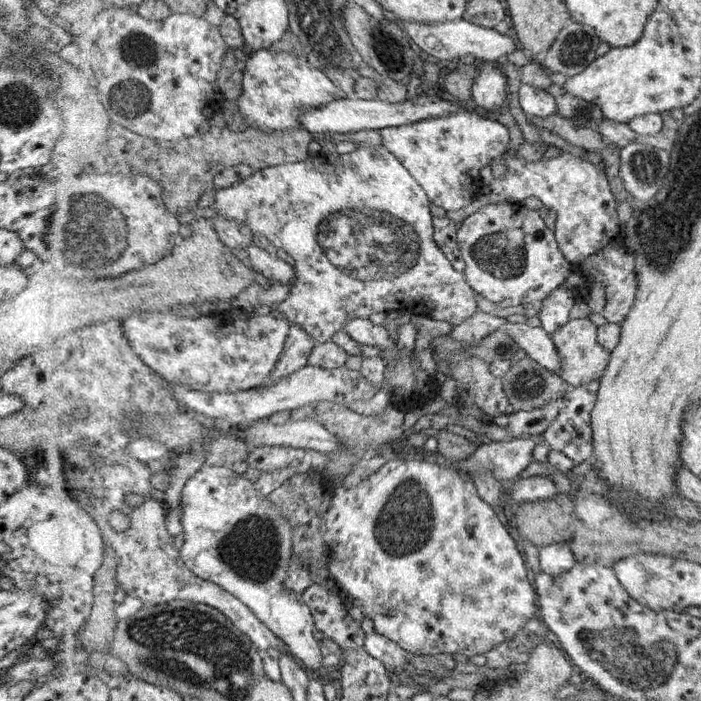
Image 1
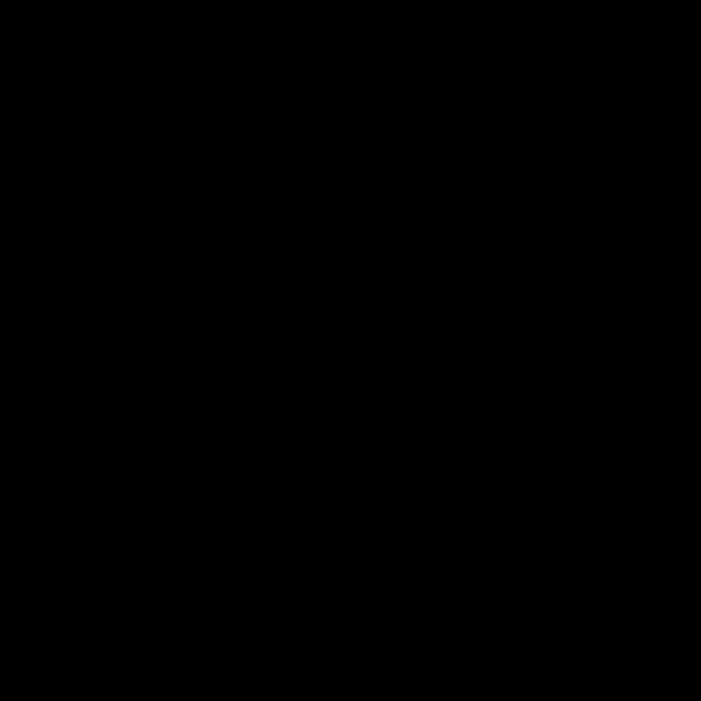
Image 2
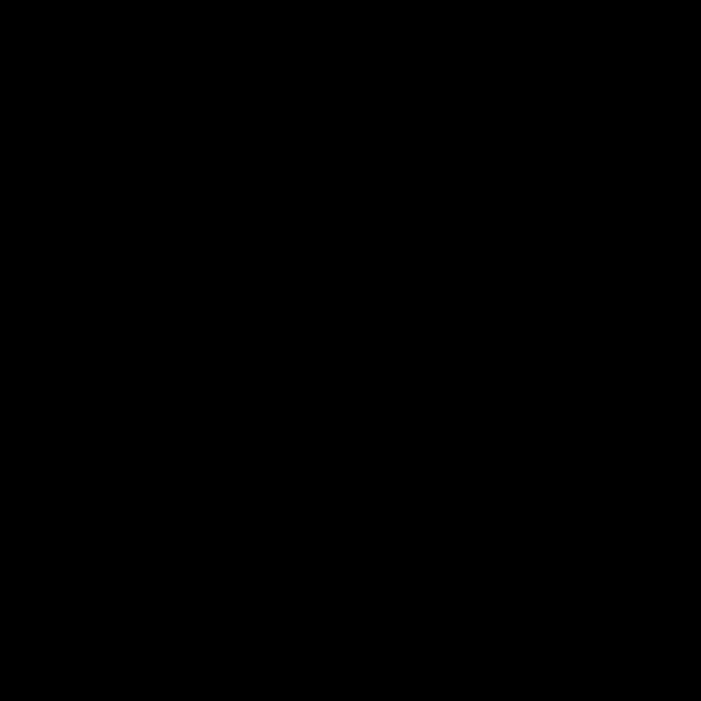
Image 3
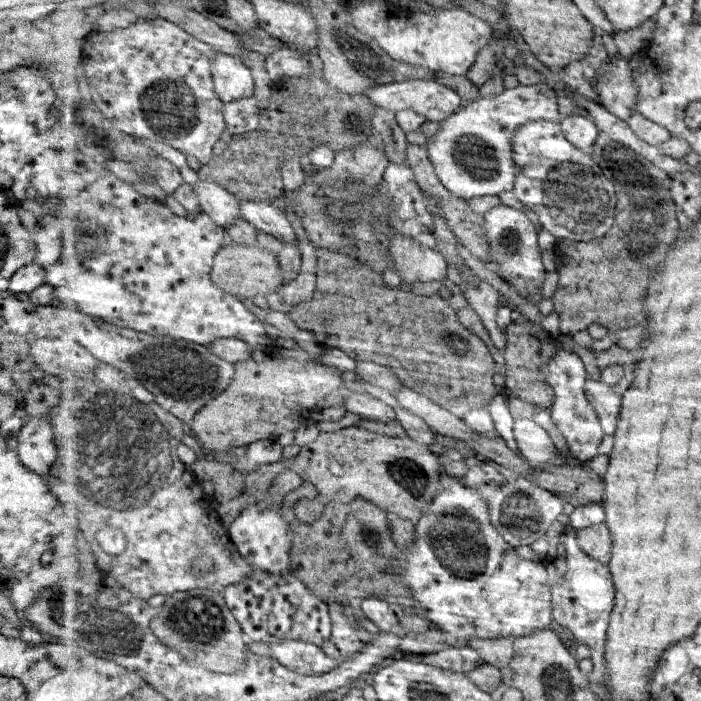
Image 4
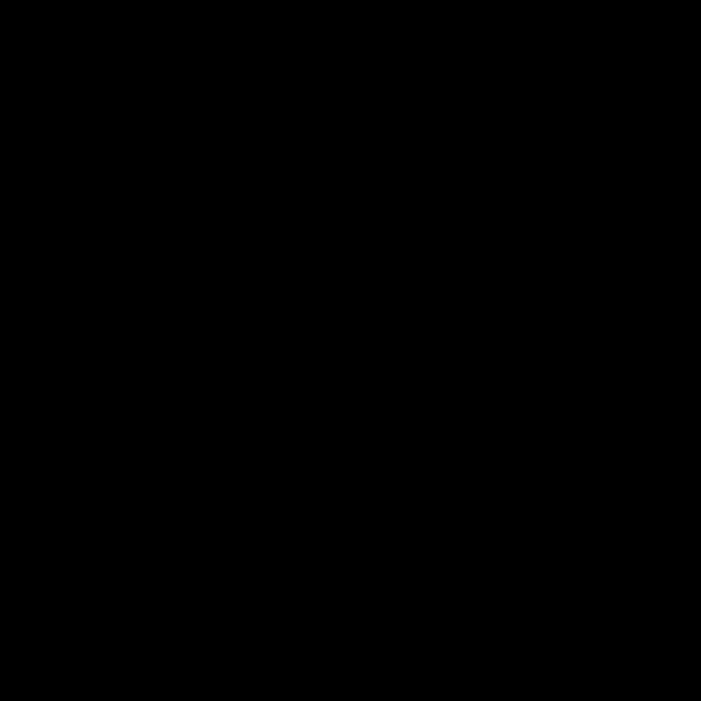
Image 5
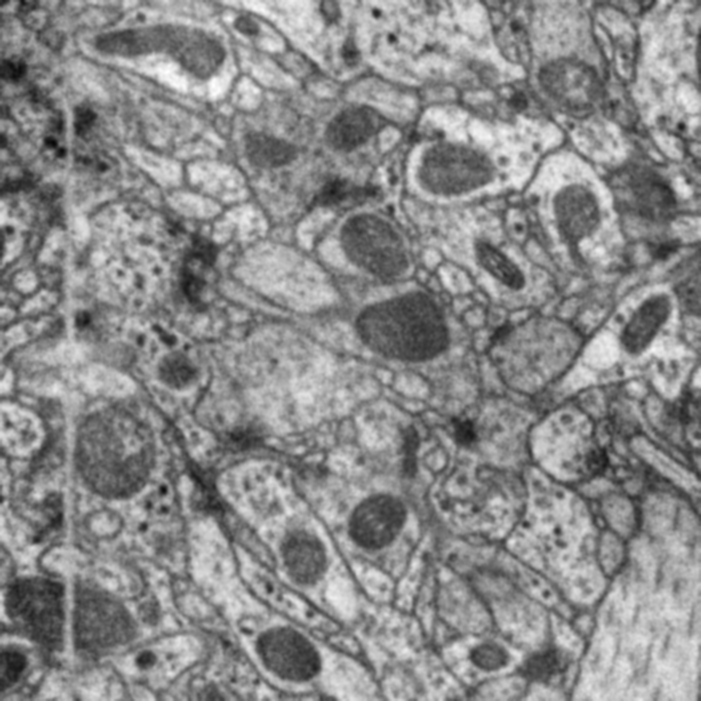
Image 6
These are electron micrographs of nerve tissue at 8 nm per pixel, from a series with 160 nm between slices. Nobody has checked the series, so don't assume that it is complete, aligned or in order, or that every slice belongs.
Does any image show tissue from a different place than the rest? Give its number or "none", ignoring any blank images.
none

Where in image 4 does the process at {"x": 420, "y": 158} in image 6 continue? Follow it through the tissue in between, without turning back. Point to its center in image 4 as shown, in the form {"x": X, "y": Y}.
{"x": 473, "y": 154}

